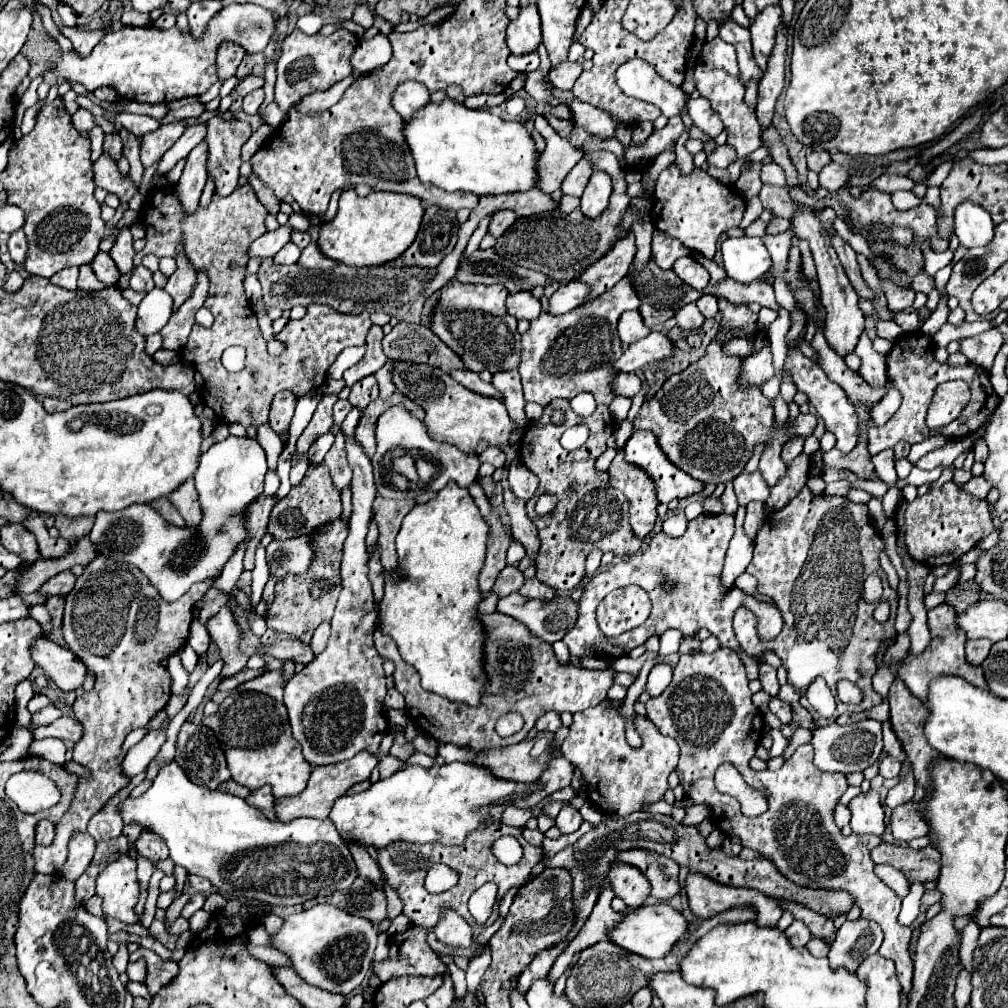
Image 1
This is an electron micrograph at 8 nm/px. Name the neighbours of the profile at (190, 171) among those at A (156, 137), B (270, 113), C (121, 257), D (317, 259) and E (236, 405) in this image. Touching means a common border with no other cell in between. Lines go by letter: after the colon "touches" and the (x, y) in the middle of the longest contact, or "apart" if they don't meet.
A: apart
B: apart
C: apart
D: apart
E: touches (180, 203)

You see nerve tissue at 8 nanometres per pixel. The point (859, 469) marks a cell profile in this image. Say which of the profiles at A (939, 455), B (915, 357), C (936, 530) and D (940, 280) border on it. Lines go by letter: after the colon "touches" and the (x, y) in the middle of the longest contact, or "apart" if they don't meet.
A: apart
B: touches (868, 440)
C: apart
D: apart

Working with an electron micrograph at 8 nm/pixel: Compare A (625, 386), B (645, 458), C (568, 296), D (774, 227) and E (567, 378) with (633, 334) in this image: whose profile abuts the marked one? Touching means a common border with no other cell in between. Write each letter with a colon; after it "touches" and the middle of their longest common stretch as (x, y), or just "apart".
A: apart
B: apart
C: apart
D: apart
E: touches (616, 325)

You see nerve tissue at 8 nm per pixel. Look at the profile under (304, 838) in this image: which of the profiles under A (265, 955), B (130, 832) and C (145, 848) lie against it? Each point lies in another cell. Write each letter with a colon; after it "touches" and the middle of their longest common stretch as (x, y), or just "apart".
A: apart
B: touches (136, 823)
C: touches (162, 840)

